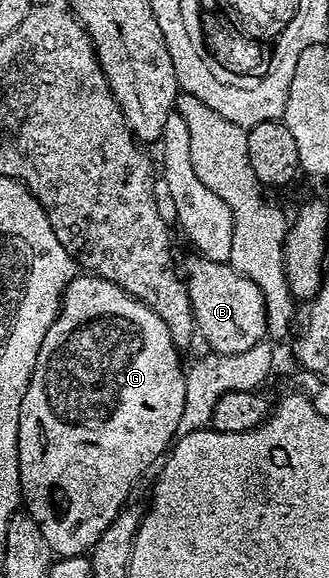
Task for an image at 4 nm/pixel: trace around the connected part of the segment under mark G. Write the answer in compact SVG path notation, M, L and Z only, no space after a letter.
M92 273L78 274L69 282L65 297L61 300L58 317L51 329L47 329L47 337L43 337L27 393L23 393L23 405L19 409L19 473L23 507L33 518L35 525L39 525L43 537L47 537L47 545L51 545L54 556L68 557L91 552L100 535L125 506L131 495L129 490L140 481L141 474L170 450L183 412L186 376L186 368L181 367L181 359L177 355L180 355L179 348L171 341L167 325L153 310L140 303L135 296L126 293L122 287Z

